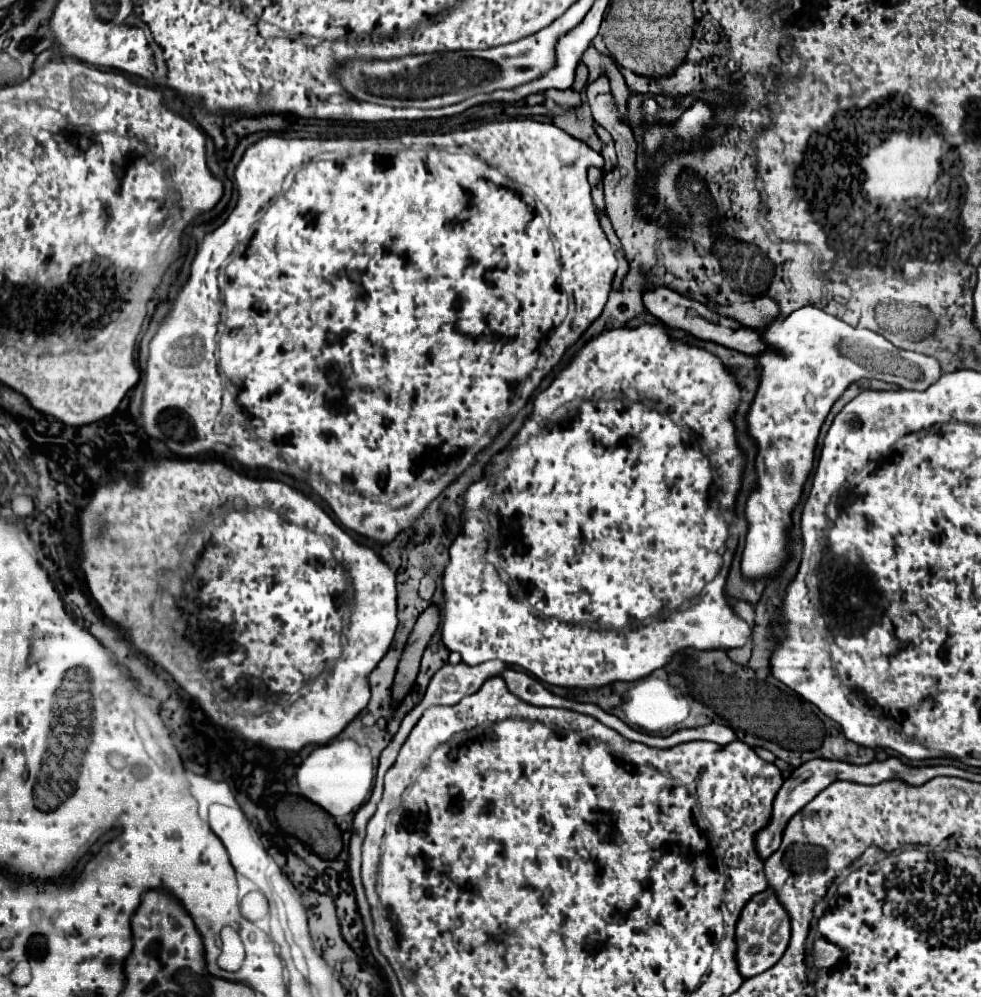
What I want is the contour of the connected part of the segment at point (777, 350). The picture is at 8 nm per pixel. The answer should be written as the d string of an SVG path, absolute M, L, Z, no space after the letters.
M813 305L787 317L773 317L761 329L761 341L767 343L767 349L753 355L761 369L759 387L745 417L747 433L757 445L757 485L745 503L747 539L741 555L741 573L747 583L757 583L763 575L773 577L793 557L791 515L813 467L821 425L845 389L859 379L881 379L903 389L923 391L941 377L937 359L897 349L883 335L853 329Z

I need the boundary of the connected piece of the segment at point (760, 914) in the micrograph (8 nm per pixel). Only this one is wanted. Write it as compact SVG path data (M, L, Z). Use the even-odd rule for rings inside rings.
M767 889L763 893L757 893L755 897L751 897L745 903L745 907L741 909L741 915L739 915L739 921L735 927L735 943L737 943L735 963L737 963L739 973L747 979L747 977L753 977L753 975L763 973L765 969L773 967L785 953L789 937L791 937L789 915L783 911L775 893L771 889Z

